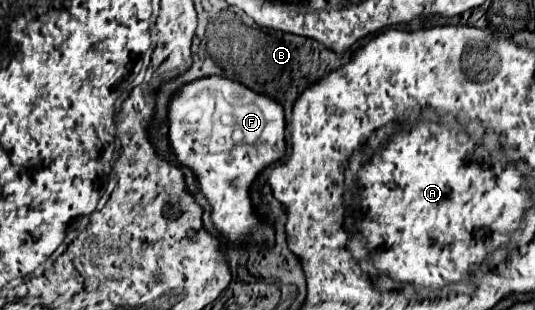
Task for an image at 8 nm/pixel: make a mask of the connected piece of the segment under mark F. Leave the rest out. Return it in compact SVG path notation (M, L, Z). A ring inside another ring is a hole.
M206 77L182 87L180 95L170 101L168 119L170 147L178 161L198 175L198 185L208 195L212 213L218 211L212 221L220 235L230 243L246 243L250 239L272 241L272 225L252 209L250 183L264 167L284 157L284 113L280 103L252 93L238 81Z

